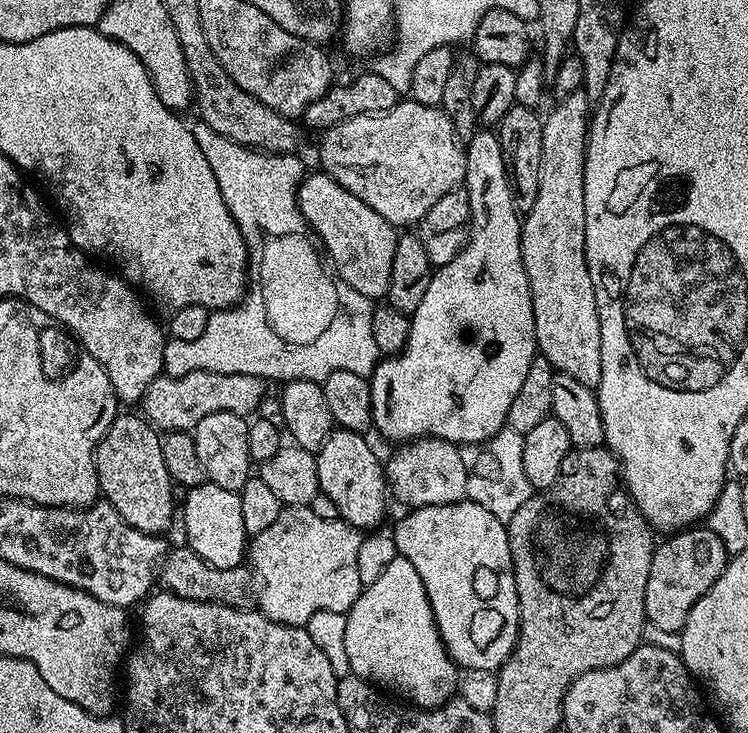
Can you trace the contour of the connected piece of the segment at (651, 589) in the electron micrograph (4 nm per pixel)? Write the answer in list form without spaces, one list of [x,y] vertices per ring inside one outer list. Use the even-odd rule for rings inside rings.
[[[689,526],[655,545],[650,562],[650,578],[646,578],[644,614],[649,625],[660,632],[679,633],[690,610],[718,582],[726,570],[730,553],[718,534],[708,526]]]

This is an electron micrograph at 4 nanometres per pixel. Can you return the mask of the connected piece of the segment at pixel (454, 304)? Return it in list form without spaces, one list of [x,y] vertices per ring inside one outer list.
[[[480,130],[471,140],[467,141],[466,151],[466,174],[464,175],[463,187],[468,190],[470,198],[470,227],[466,232],[466,243],[450,262],[439,265],[432,273],[430,286],[426,286],[426,295],[422,297],[422,302],[418,302],[418,310],[411,313],[412,329],[408,345],[403,352],[381,359],[376,366],[372,386],[372,422],[379,426],[384,420],[384,428],[388,431],[388,436],[395,442],[407,442],[413,438],[422,436],[437,436],[443,440],[457,446],[465,444],[482,444],[491,438],[501,428],[505,427],[510,402],[514,402],[514,394],[522,386],[522,381],[526,378],[526,370],[530,370],[530,362],[538,355],[536,346],[536,331],[534,330],[534,306],[532,305],[532,295],[528,285],[528,275],[522,262],[522,250],[520,249],[520,225],[522,223],[521,213],[516,211],[514,198],[512,197],[512,186],[508,182],[508,171],[502,158],[502,146],[499,135],[492,130]]]

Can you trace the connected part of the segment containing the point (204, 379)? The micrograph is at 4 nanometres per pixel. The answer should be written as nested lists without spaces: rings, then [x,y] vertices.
[[[191,372],[181,376],[166,376],[161,374],[146,390],[142,401],[142,412],[149,424],[165,433],[177,430],[191,430],[196,427],[206,414],[218,414],[219,412],[229,412],[247,417],[255,413],[260,407],[260,403],[266,397],[266,381],[262,376],[251,376],[250,374],[218,374],[217,372]]]

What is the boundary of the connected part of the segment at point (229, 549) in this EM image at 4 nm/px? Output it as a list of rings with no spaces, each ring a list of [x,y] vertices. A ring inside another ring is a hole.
[[[202,483],[183,493],[182,516],[184,512],[184,536],[187,547],[197,552],[210,566],[218,566],[222,570],[241,567],[246,560],[246,549],[250,544],[250,537],[246,526],[242,526],[242,502],[238,492],[222,490],[222,486],[214,486],[210,483]]]

